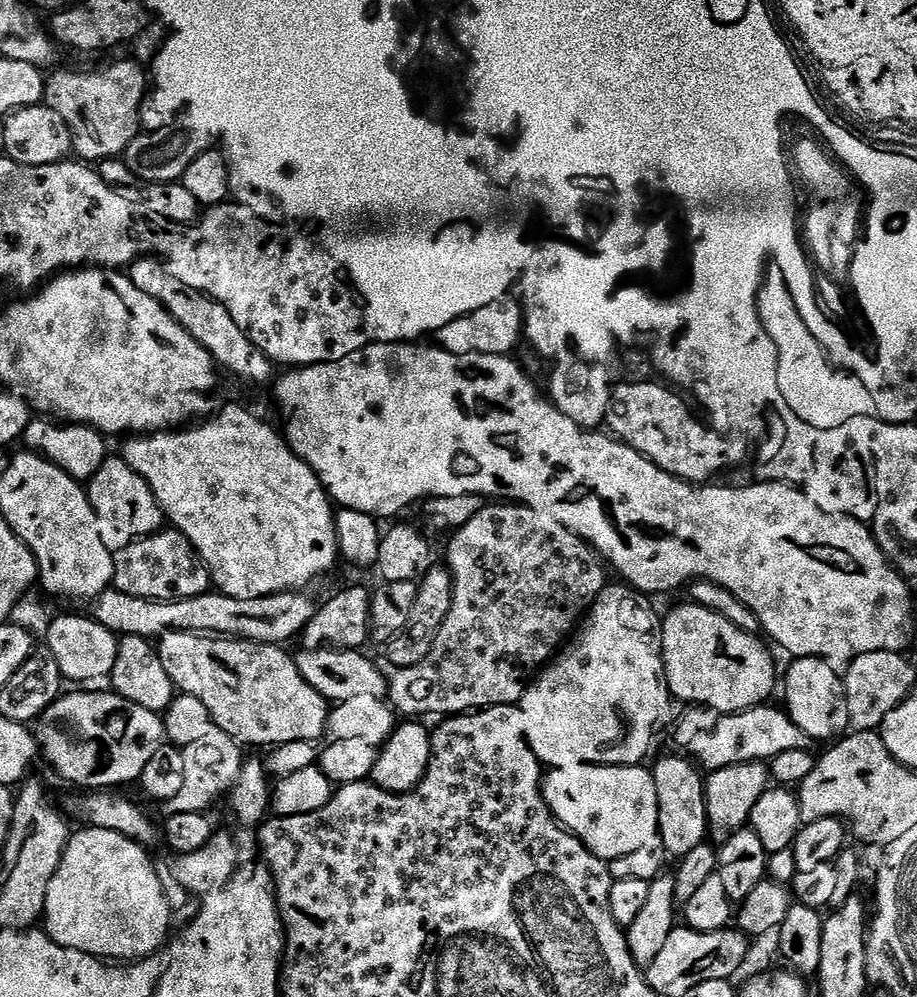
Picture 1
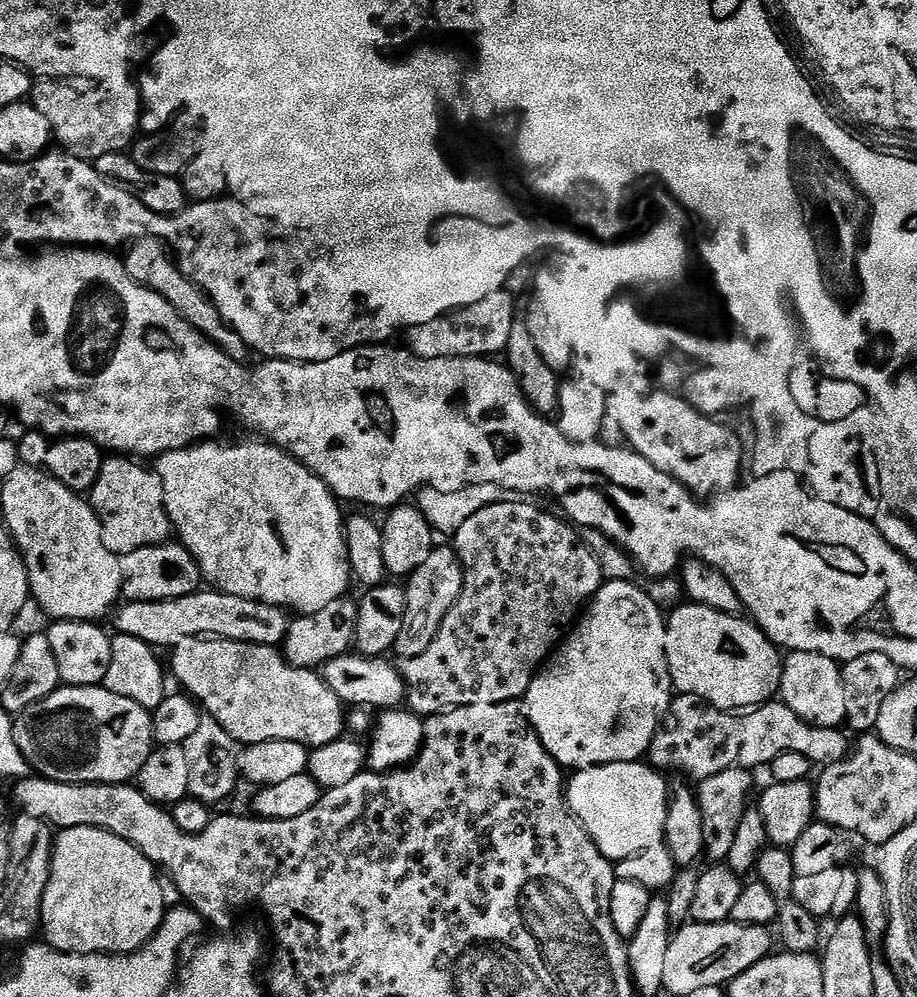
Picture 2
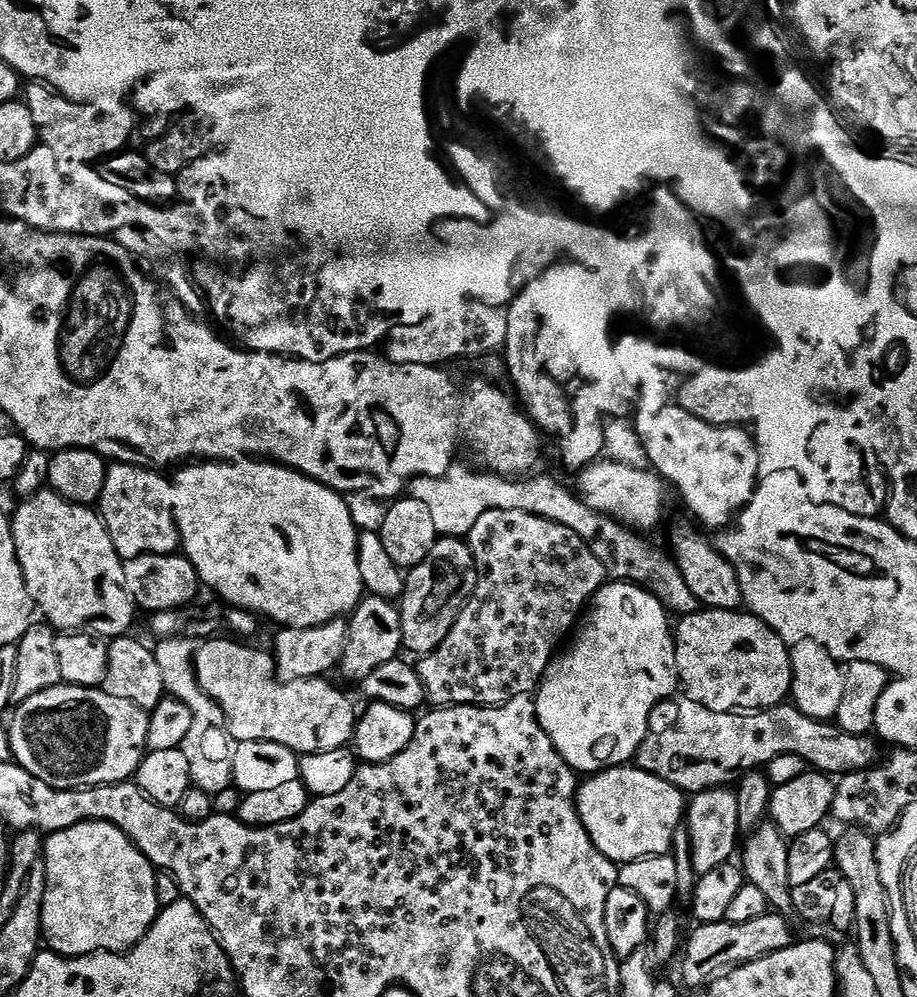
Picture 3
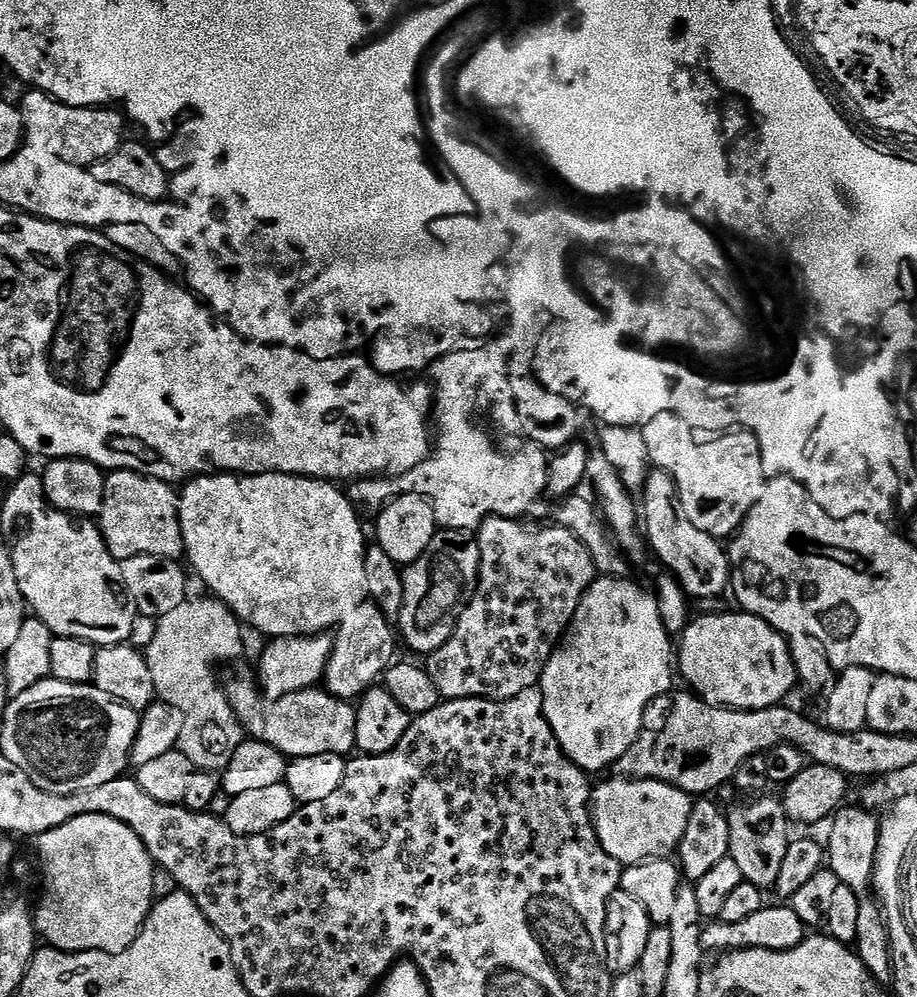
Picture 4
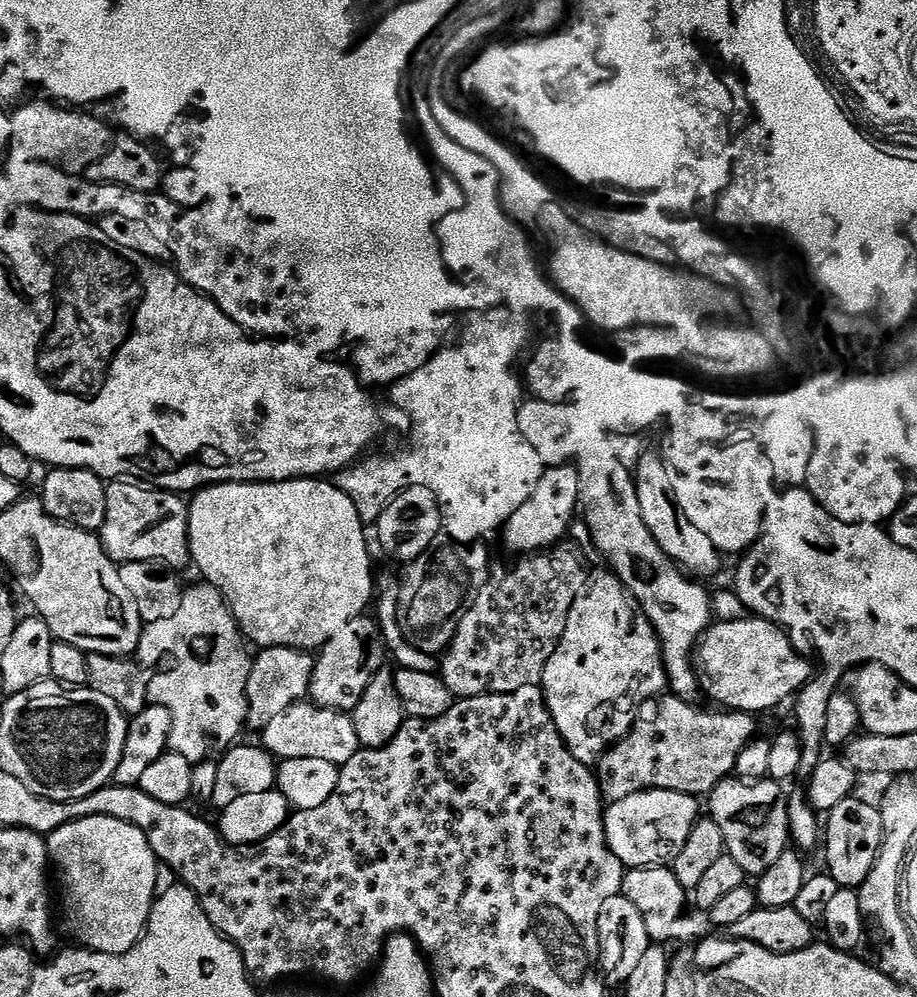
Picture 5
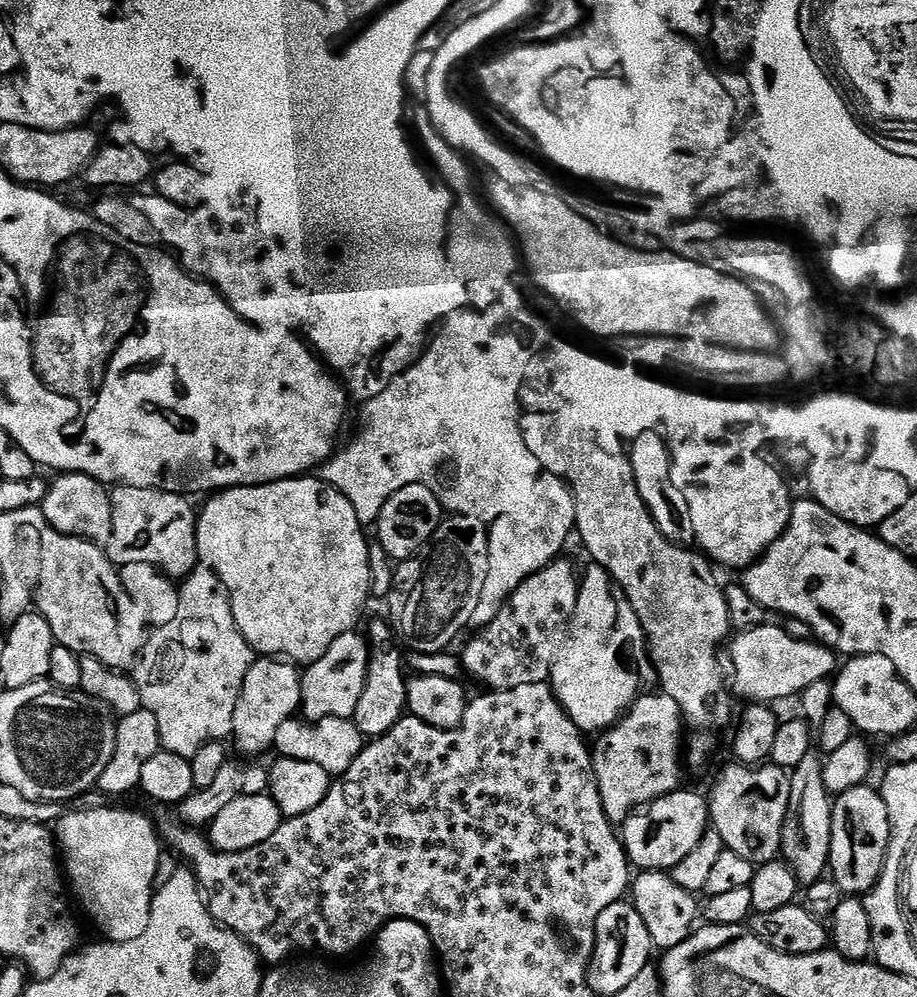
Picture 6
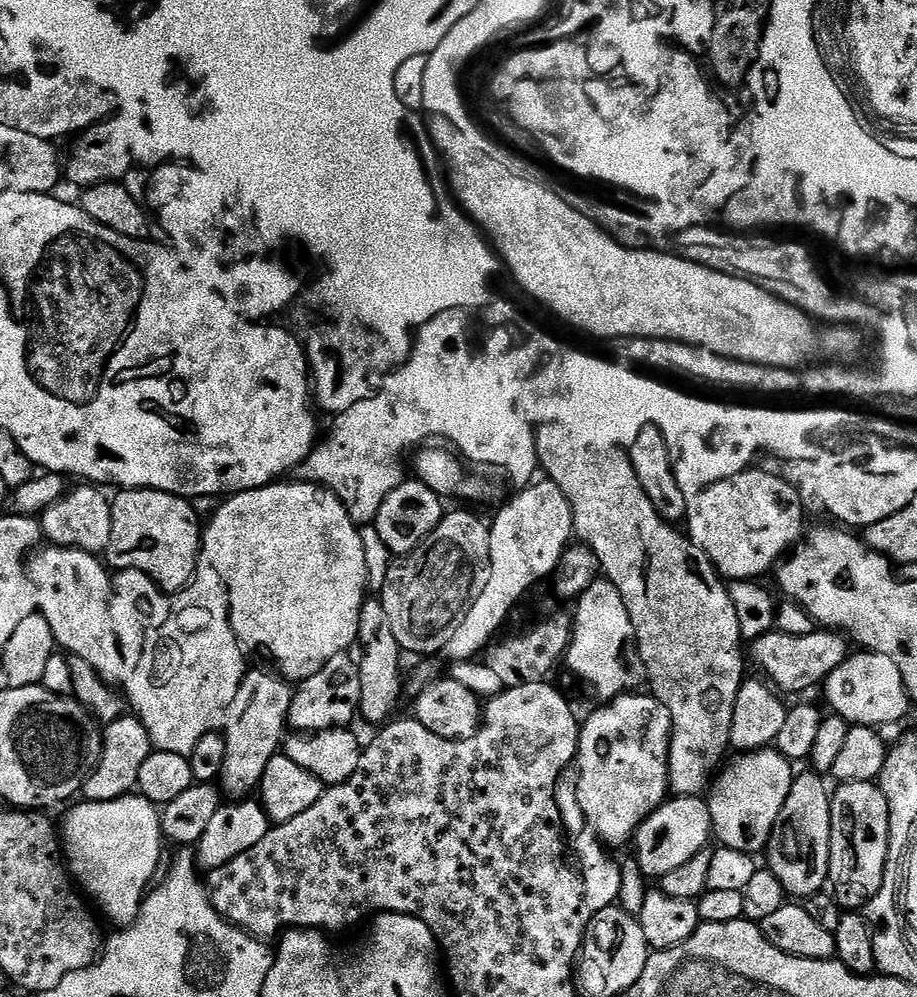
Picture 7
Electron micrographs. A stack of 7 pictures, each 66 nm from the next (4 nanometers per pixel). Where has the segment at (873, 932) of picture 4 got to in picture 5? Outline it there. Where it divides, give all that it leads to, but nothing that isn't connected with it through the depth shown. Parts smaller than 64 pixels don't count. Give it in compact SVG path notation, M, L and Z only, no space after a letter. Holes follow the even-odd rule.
M849 798L838 802L826 816L826 844L828 840L827 871L841 886L860 886L871 874L884 846L884 823L879 807L864 800Z

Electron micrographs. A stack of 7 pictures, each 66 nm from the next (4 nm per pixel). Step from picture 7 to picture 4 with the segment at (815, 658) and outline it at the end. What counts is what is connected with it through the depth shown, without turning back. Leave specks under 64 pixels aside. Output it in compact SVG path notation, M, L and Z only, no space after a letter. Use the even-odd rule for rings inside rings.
M725 610L716 615L701 615L700 620L693 619L688 627L684 629L678 640L678 672L684 675L684 680L689 689L707 704L714 704L718 708L735 708L741 712L757 712L759 708L775 708L783 705L784 700L792 692L792 687L797 687L796 667L792 661L792 651L788 648L788 640L778 630L774 630L765 620L757 616L751 616L749 612L743 610Z

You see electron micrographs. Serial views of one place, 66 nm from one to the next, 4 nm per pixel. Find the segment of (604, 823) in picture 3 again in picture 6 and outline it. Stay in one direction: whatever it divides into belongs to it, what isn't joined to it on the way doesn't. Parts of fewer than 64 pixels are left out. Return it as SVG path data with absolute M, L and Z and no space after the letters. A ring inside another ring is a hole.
M677 790L669 796L661 796L647 805L646 810L623 821L624 850L628 853L633 869L668 872L674 866L678 866L678 862L682 862L682 858L686 858L686 854L690 854L694 846L698 846L698 842L702 842L704 833L710 828L709 801L696 792L684 791Z

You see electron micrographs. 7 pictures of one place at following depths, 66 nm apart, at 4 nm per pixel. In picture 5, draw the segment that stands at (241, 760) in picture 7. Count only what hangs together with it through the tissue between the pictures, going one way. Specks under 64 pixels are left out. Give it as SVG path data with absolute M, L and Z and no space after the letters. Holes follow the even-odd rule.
M266 648L255 653L246 686L249 729L263 730L282 710L301 703L309 695L309 684L316 661L311 651L302 648Z

